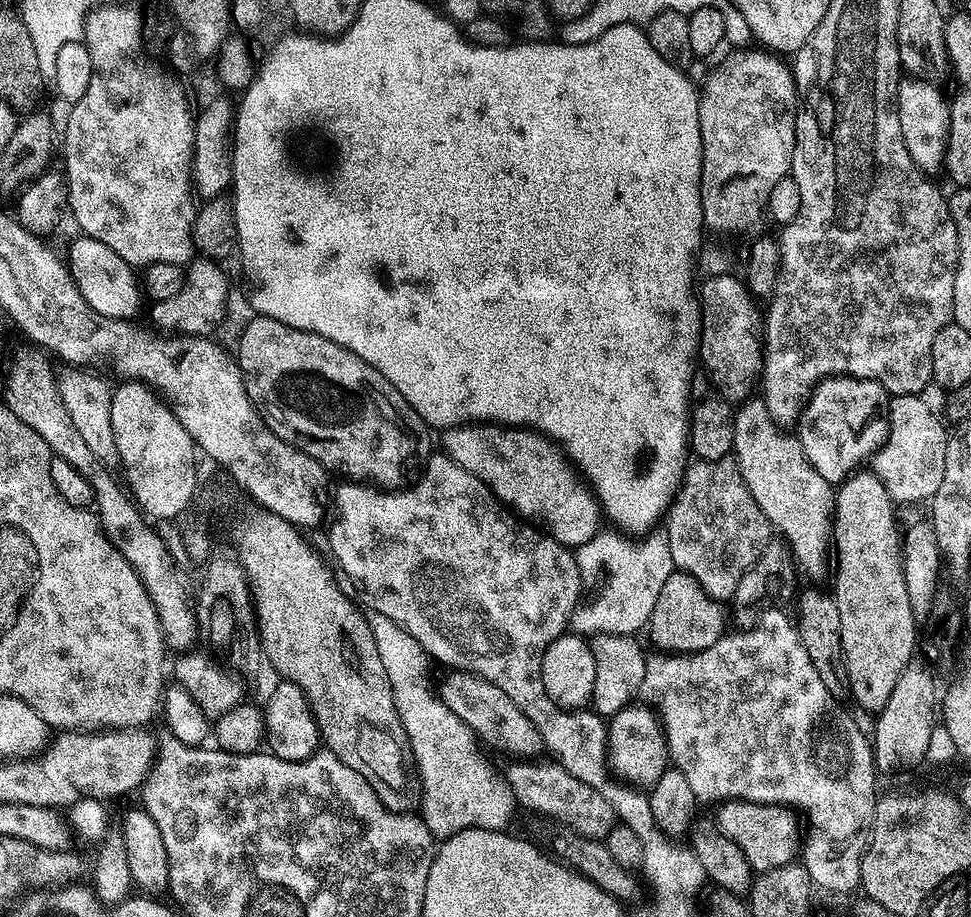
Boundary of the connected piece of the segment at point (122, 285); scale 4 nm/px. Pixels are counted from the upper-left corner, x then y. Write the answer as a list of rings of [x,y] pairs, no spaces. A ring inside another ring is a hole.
[[[80,234],[77,240],[68,248],[66,263],[72,273],[78,290],[89,307],[104,316],[114,317],[116,320],[132,320],[139,314],[140,308],[136,304],[145,302],[146,296],[142,291],[142,280],[137,269],[126,262],[106,242],[98,242],[94,238]]]

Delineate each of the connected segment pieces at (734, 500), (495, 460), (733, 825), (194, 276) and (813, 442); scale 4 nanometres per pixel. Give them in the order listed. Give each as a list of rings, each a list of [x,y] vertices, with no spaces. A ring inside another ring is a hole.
[[[732,455],[716,460],[695,459],[685,467],[680,490],[666,513],[664,531],[675,567],[690,573],[711,597],[721,602],[733,597],[742,576],[757,562],[774,534],[765,512],[742,480],[741,470]]]
[[[466,424],[459,428],[446,428],[439,433],[440,444],[443,455],[449,456],[454,462],[458,462],[458,466],[462,466],[462,470],[470,470],[470,474],[474,474],[474,478],[478,478],[485,484],[501,504],[507,506],[515,515],[523,518],[525,521],[531,522],[535,527],[545,531],[549,536],[554,537],[559,544],[563,544],[569,550],[581,548],[586,542],[590,542],[590,538],[594,538],[596,533],[601,531],[602,509],[593,493],[590,491],[589,485],[578,475],[577,469],[573,467],[567,456],[553,441],[547,436],[526,428],[510,428],[498,424]]]
[[[725,800],[715,809],[716,825],[746,854],[746,862],[753,873],[772,871],[793,863],[802,848],[802,826],[796,821],[797,813],[783,804],[759,804],[749,800]]]
[[[196,258],[187,265],[184,285],[178,294],[151,305],[152,320],[168,334],[208,336],[224,320],[224,307],[228,304],[228,276],[212,258]]]
[[[834,376],[823,380],[813,390],[812,396],[804,406],[798,421],[798,439],[810,466],[834,486],[839,486],[861,467],[863,462],[871,461],[888,437],[889,389],[876,380],[860,380],[856,376]]]

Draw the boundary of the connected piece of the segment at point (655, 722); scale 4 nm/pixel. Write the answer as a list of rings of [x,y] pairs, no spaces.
[[[633,702],[607,721],[608,767],[616,780],[639,790],[650,790],[670,767],[668,743],[659,717],[648,707]]]

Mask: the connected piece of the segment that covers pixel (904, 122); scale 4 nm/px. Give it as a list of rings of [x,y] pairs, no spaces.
[[[901,79],[896,91],[898,122],[902,126],[902,142],[910,150],[914,166],[918,166],[925,177],[932,178],[936,171],[944,168],[944,155],[948,149],[950,118],[952,109],[949,101],[939,92],[937,85],[928,80]]]

